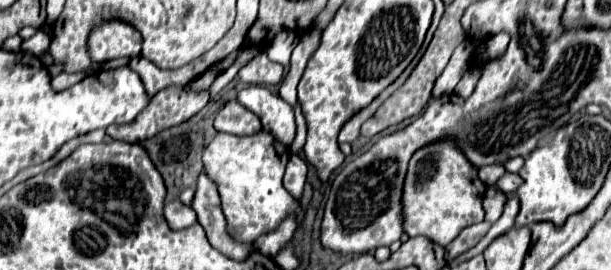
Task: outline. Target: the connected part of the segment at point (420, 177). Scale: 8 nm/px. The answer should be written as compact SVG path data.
M452 142L430 144L418 150L404 182L404 232L408 236L426 236L434 244L448 246L460 230L482 222L482 196L486 186L478 180L478 170L464 160L464 154Z

